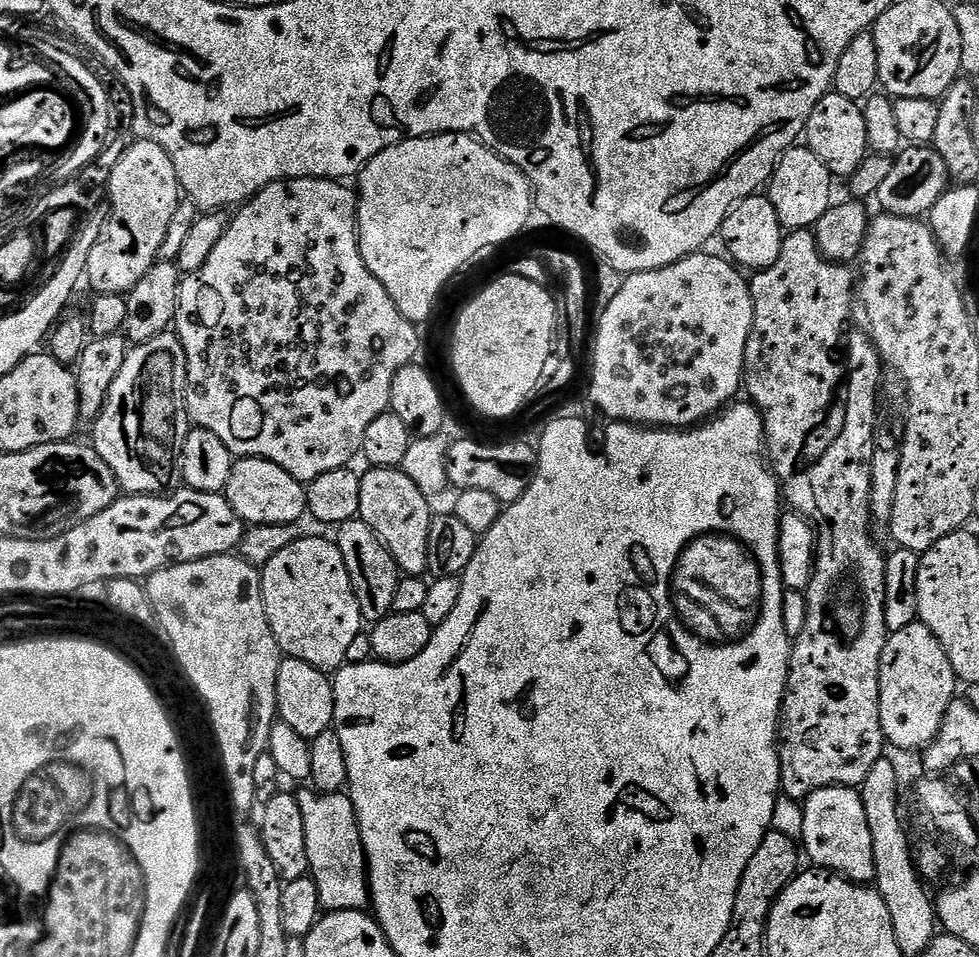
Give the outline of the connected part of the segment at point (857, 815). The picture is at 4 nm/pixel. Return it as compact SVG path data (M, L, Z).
M823 788L812 792L802 801L804 817L800 820L800 832L804 835L802 848L820 870L837 873L853 884L871 885L876 879L874 870L874 838L870 838L870 826L866 823L866 806L856 788Z

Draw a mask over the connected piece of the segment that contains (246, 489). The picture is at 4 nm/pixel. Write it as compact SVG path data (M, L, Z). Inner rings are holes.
M246 456L233 463L222 495L248 526L298 524L305 519L308 511L308 493L302 481L282 470L282 466L257 456Z

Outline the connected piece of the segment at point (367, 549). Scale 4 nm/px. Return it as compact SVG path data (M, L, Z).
M359 518L339 525L335 529L334 542L342 550L342 558L346 562L346 570L350 574L350 582L354 586L354 594L358 598L361 617L369 625L374 625L380 620L385 620L392 612L394 594L398 590L402 579L402 573L396 559L390 554L390 550L366 526L366 522Z

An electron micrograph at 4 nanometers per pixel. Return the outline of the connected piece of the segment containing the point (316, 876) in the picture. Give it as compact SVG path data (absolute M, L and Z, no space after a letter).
M339 792L295 793L302 810L302 826L306 826L306 858L308 871L317 884L320 907L325 913L359 912L370 904L368 891L368 859L362 846L360 823L351 796Z

